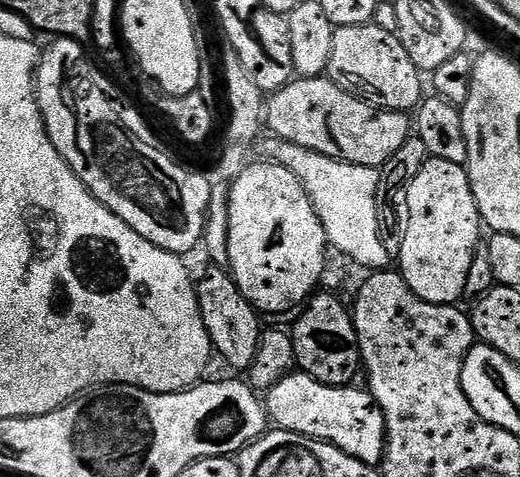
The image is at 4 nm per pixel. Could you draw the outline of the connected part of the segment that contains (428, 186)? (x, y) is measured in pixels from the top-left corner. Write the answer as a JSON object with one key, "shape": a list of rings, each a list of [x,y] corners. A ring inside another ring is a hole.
{"shape":[[[430,157],[420,167],[416,179],[412,179],[412,183],[406,188],[405,205],[406,230],[402,233],[402,246],[399,247],[398,253],[396,249],[396,265],[402,278],[414,294],[428,303],[458,305],[466,297],[468,267],[472,267],[474,252],[480,244],[478,228],[481,230],[484,225],[482,217],[478,214],[476,199],[472,195],[466,166],[448,163],[448,159]]]}

